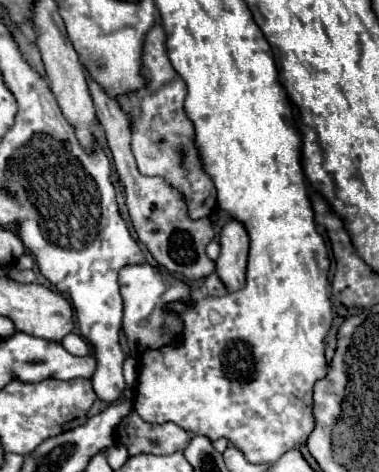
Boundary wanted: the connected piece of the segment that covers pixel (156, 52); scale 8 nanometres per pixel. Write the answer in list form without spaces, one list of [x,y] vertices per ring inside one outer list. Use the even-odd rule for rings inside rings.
[[[157,21],[143,41],[141,75],[145,79],[145,87],[119,95],[117,103],[131,123],[131,149],[139,171],[143,175],[163,175],[167,183],[171,183],[171,187],[183,191],[189,199],[191,219],[203,219],[217,209],[217,191],[213,181],[201,169],[199,155],[193,145],[193,125],[183,111],[187,87],[167,57],[165,41],[167,35]]]

